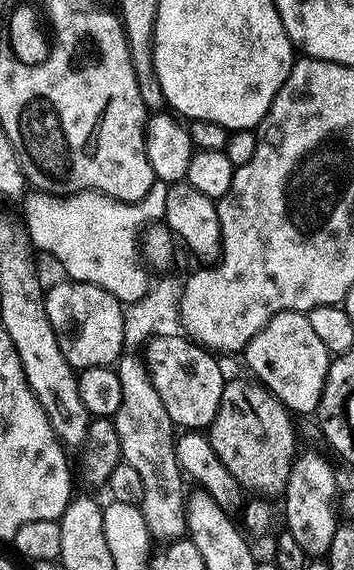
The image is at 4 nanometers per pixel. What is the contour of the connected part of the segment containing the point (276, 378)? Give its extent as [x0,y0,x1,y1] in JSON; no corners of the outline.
[241,310,332,415]

